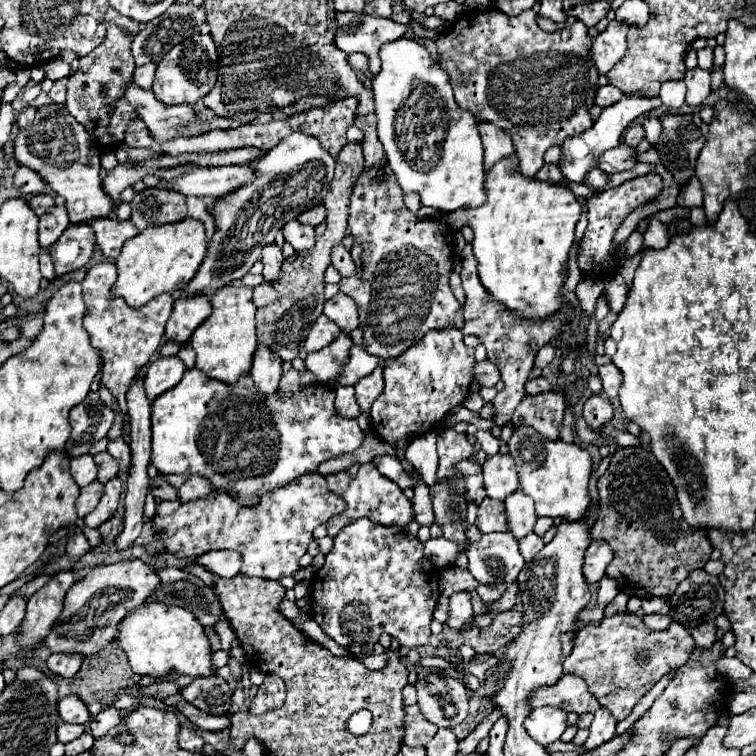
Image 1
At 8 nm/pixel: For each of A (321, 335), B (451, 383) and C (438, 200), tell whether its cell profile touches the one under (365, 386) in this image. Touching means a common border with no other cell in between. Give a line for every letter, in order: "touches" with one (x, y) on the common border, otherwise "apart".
A: apart
B: touches (382, 392)
C: apart

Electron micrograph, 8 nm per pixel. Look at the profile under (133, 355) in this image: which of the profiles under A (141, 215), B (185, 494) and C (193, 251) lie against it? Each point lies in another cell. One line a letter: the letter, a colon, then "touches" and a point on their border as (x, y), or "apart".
A: apart
B: apart
C: touches (123, 298)

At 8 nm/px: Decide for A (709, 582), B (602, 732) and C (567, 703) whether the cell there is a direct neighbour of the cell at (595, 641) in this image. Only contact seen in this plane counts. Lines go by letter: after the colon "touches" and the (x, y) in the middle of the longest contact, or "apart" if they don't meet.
A: touches (682, 623)
B: touches (611, 712)
C: touches (586, 685)

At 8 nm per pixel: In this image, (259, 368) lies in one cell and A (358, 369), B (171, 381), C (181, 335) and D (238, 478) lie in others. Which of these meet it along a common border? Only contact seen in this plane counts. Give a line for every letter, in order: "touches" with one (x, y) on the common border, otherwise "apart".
A: apart
B: apart
C: apart
D: touches (259, 390)

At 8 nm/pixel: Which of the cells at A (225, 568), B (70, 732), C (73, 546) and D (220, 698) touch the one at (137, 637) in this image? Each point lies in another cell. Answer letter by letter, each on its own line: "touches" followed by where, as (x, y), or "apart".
A: apart
B: apart
C: apart
D: touches (204, 676)

